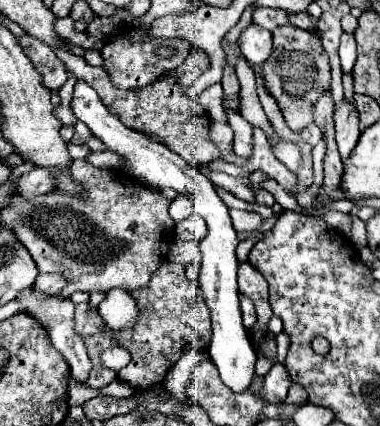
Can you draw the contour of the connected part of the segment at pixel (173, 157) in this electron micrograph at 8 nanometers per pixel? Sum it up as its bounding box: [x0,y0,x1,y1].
[71,80,257,392]

